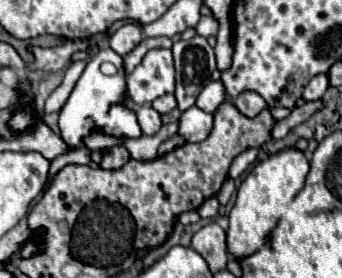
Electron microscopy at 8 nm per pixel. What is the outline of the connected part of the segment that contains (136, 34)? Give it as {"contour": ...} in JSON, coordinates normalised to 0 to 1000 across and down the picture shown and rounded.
{"contour":[[[368,83],[368,90],[357,90],[333,126],[322,126],[316,162],[322,162],[345,198],[363,205],[363,198],[380,191],[409,147],[415,147],[415,104],[409,104],[404,90]]]}

